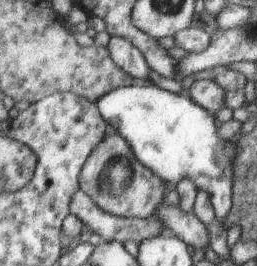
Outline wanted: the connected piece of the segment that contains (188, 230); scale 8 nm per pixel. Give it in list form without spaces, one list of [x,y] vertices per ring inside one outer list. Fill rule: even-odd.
[[[161,201],[154,214],[167,226],[167,231],[177,235],[187,246],[192,246],[195,250],[203,250],[211,246],[209,233],[203,222],[194,212],[185,212],[181,206],[171,206]]]

